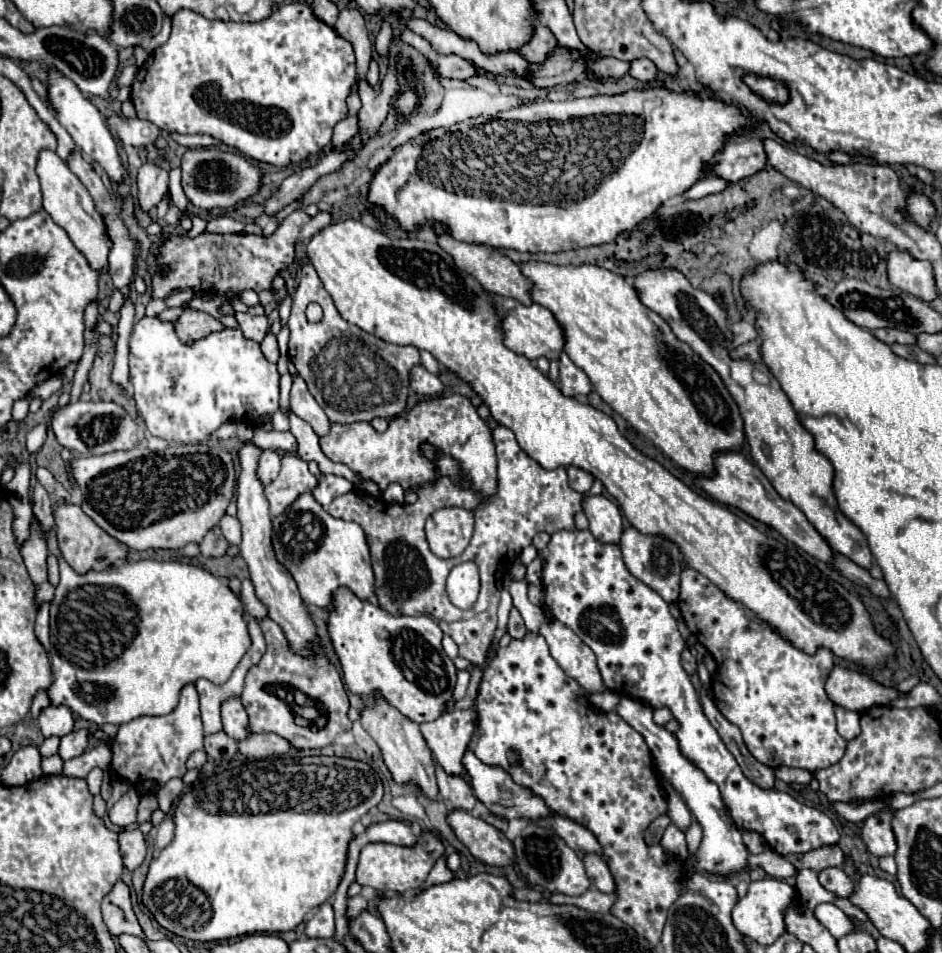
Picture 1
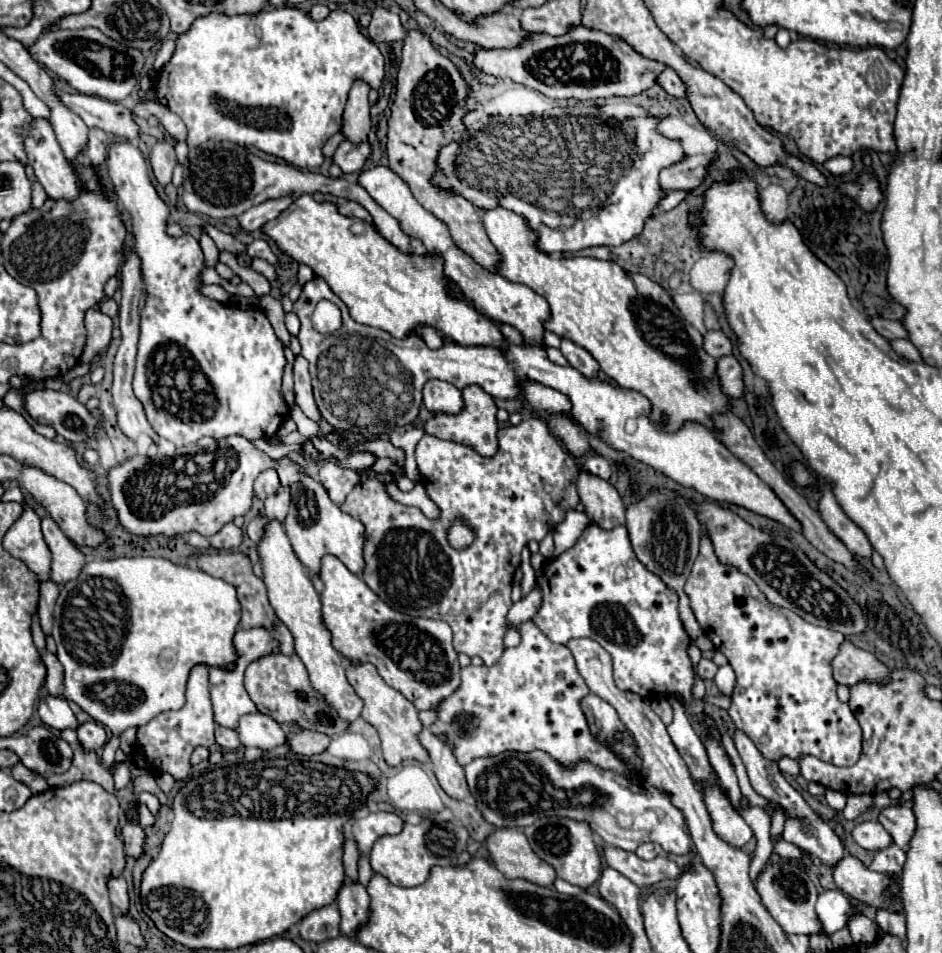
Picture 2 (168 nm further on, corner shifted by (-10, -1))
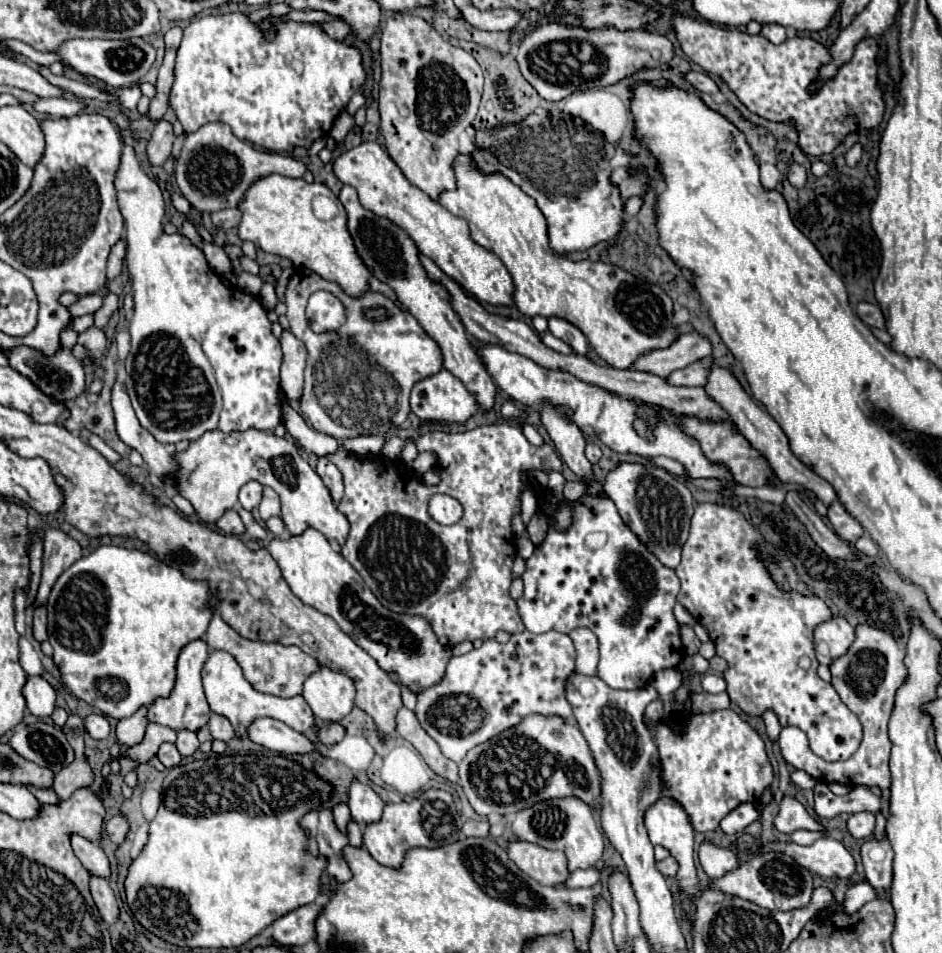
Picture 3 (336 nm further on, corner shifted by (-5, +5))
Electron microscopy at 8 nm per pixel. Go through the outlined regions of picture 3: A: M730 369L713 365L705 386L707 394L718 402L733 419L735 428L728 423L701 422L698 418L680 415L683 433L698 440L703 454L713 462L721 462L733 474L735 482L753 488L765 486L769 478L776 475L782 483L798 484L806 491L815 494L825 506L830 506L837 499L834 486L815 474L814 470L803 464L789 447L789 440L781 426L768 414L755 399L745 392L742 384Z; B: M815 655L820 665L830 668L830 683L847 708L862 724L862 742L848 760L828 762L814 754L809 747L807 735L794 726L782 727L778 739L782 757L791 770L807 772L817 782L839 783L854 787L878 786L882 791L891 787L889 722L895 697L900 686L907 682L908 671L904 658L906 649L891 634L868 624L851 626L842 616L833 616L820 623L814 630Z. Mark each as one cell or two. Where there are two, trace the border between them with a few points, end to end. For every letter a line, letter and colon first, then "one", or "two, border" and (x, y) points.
A: two, border (734, 429), (758, 451), (774, 474)
B: two, border (854, 627), (855, 637), (853, 641), (845, 653), (836, 658), (828, 667)

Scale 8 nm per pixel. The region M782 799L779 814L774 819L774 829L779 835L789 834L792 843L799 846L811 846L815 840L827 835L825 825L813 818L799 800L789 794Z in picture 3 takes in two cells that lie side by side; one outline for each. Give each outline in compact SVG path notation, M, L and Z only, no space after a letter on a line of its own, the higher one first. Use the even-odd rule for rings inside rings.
M785 794L782 799L779 814L774 819L774 829L779 835L790 835L796 830L824 832L827 835L825 825L820 824L817 818L813 818L799 800L789 794Z
M796 830L790 834L792 843L799 846L811 846L815 840L826 836L824 832L812 832L809 830Z

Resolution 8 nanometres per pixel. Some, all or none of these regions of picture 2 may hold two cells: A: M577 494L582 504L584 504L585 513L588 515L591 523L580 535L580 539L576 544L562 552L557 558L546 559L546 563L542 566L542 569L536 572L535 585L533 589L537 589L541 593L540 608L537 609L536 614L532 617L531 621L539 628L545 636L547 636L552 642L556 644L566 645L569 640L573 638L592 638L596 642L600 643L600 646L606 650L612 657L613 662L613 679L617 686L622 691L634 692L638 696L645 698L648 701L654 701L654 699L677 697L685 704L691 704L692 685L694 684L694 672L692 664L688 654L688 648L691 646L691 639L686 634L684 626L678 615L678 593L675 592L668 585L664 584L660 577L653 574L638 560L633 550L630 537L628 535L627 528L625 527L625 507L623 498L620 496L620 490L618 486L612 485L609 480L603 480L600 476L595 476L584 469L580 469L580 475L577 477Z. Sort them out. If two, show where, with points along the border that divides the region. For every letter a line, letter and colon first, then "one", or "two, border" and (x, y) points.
A: two, border (591, 523), (595, 522), (605, 529), (610, 529), (620, 524), (624, 525)

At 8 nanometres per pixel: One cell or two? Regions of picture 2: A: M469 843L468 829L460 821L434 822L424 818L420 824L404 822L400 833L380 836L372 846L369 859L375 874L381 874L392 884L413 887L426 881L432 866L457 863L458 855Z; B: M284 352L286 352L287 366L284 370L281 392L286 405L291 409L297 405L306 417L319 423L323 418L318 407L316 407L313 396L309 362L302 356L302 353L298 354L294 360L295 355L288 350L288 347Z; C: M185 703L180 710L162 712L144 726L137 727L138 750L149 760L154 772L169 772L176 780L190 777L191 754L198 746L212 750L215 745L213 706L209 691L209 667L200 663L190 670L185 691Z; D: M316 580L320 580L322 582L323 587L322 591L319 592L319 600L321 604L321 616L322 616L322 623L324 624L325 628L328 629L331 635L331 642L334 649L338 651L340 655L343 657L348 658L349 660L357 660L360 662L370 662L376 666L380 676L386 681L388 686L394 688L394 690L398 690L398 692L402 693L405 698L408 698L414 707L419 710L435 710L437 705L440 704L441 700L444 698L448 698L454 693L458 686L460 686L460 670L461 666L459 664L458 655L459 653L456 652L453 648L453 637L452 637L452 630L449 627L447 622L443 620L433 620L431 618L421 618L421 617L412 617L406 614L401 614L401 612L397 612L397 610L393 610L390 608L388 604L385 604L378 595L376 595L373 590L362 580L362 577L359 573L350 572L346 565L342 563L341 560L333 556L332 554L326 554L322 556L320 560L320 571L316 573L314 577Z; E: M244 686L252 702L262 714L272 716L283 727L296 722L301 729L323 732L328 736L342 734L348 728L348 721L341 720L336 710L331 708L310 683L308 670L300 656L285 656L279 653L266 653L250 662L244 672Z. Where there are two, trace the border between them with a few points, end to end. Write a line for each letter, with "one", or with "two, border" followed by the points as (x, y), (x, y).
A: one
B: two, border (294, 360), (292, 362), (292, 388), (295, 404)
C: one
D: one
E: one

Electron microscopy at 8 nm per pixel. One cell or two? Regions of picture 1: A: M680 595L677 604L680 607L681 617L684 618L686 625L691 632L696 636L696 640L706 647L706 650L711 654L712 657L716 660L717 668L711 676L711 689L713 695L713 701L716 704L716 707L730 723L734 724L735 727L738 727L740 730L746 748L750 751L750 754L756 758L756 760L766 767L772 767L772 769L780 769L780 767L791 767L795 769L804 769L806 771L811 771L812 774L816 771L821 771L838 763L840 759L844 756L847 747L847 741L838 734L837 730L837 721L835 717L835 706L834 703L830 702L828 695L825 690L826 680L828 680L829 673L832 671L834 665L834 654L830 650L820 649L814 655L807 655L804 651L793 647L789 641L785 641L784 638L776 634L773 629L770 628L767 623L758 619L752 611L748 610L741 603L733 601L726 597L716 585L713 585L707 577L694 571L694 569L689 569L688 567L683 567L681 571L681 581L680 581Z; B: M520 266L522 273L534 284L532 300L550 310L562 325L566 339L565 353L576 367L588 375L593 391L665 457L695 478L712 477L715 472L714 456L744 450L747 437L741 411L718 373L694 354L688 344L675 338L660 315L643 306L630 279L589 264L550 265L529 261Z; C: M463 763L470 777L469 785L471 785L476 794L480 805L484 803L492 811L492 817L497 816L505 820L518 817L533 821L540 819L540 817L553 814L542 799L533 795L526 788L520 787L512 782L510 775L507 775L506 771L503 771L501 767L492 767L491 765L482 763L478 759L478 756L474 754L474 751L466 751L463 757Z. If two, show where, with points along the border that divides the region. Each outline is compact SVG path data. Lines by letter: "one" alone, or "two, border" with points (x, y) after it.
A: one
B: one
C: one

